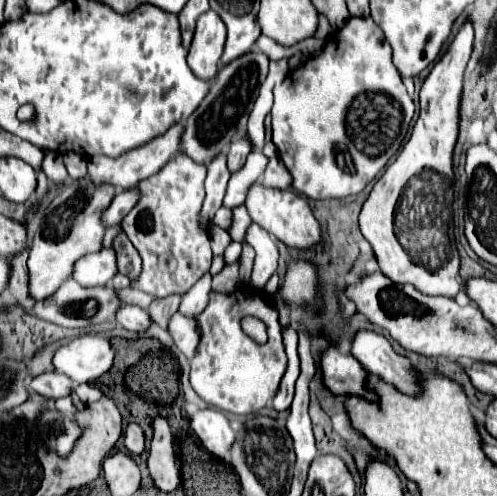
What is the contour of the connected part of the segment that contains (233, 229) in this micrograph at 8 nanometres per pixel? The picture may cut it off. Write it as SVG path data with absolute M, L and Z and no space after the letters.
M236 206L232 208L232 224L228 228L228 234L234 242L242 242L244 240L244 232L246 228L252 224L250 216L248 216L248 210L244 206Z

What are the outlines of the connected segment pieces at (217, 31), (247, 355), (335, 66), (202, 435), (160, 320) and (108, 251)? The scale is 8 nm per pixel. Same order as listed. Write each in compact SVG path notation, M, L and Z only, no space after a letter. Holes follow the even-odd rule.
M214 10L202 14L196 22L192 46L188 50L188 66L202 80L214 80L226 42L226 26Z
M244 286L244 290L240 288L234 294L210 292L206 310L196 318L202 338L196 356L190 360L190 384L196 394L210 406L240 416L262 410L278 392L282 374L286 372L286 352L282 346L282 328L278 324L278 314L266 296L246 288L248 286ZM244 316L254 316L266 324L266 344L258 344L242 332L240 320Z
M350 18L342 30L328 38L324 52L310 58L288 80L288 88L274 88L272 142L292 176L292 188L312 200L346 198L362 192L398 152L414 116L414 102L392 64L392 48L382 30L372 18Z
M214 408L200 410L198 414L192 416L190 426L210 454L224 458L230 452L230 446L234 444L236 436L228 424L228 418L220 410Z
M168 296L168 298L164 298L160 304L158 304L158 302L152 304L152 306L148 308L148 314L150 314L150 318L152 318L160 328L166 330L170 316L178 310L178 304L180 304L180 296Z
M102 248L100 252L86 254L74 266L74 280L80 286L106 286L118 274L114 248Z

